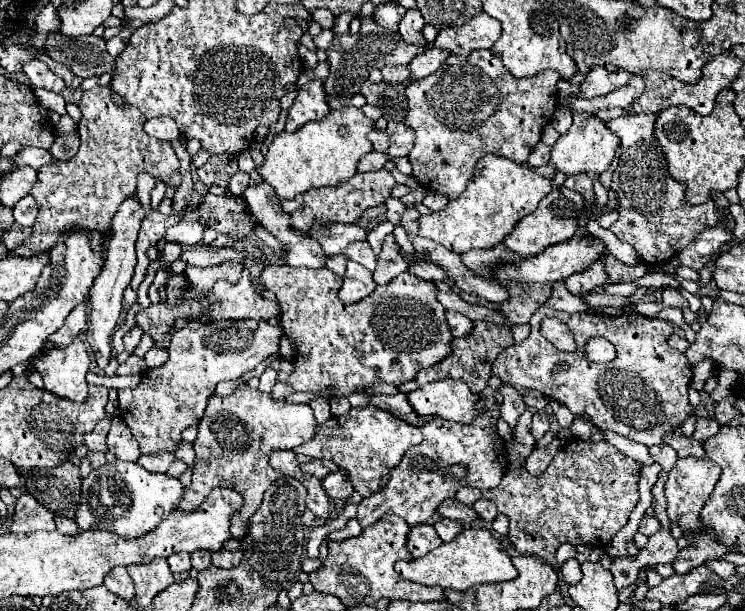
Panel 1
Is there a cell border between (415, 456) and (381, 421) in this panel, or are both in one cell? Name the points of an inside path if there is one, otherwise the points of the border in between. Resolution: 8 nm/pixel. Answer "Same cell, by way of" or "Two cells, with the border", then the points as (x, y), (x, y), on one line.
Two cells, with the border (375, 493), (381, 486), (386, 484), (391, 468), (399, 464), (403, 454), (411, 446), (416, 446), (422, 442), (420, 427)

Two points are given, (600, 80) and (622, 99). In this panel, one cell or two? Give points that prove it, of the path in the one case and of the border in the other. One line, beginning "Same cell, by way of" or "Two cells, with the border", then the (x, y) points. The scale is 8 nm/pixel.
Two cells, with the border (576, 97), (591, 99), (597, 96), (604, 96), (608, 93), (619, 91), (621, 88), (623, 88), (623, 86), (626, 86), (631, 81), (632, 75)

